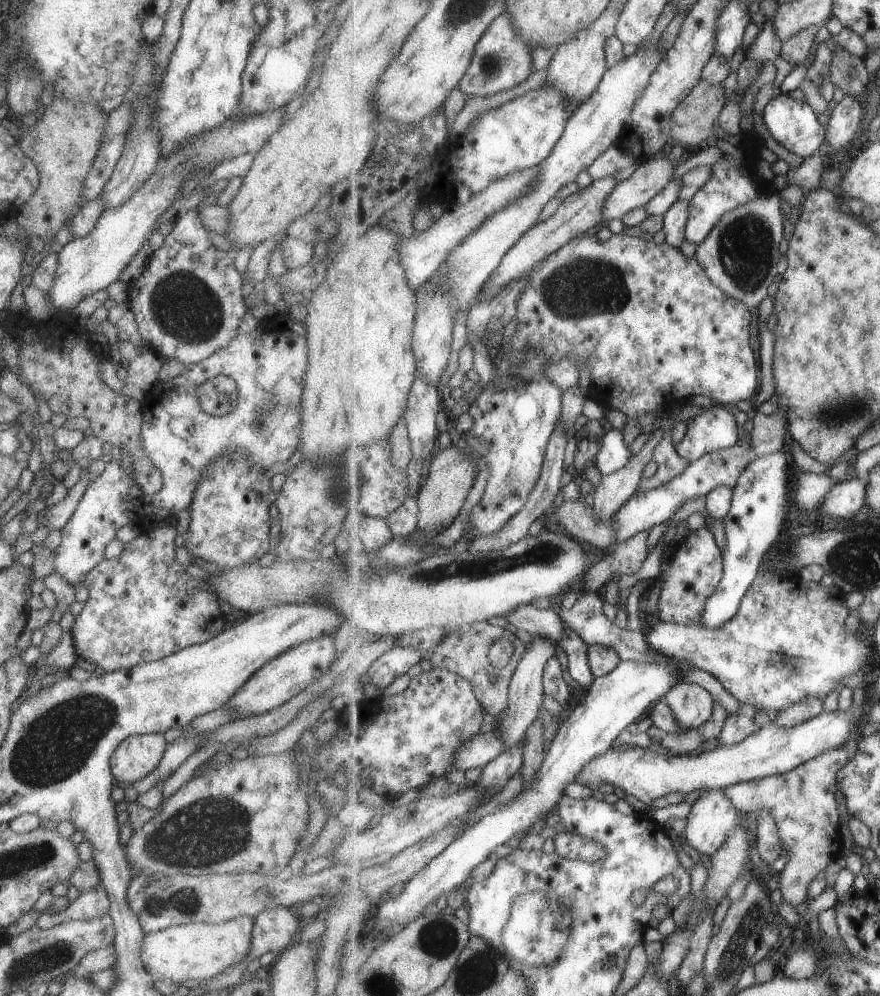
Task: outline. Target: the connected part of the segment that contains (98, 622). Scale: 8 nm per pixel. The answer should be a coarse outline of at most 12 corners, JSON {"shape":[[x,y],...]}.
{"shape":[[170,524],[85,574],[75,655],[103,672],[225,629]]}

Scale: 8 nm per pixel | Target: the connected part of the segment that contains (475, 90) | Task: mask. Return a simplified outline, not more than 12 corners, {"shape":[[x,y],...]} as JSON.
{"shape":[[500,14],[460,90],[493,96],[525,82],[534,51]]}

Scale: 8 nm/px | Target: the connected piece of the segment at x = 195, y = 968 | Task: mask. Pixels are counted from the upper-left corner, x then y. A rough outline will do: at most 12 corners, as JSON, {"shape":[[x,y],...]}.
{"shape":[[253,918],[143,934],[156,980],[207,980],[249,954]]}

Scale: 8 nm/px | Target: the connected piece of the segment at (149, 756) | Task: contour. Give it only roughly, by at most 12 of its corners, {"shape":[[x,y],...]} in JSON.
{"shape":[[162,733],[131,735],[109,758],[115,783],[147,778],[165,748]]}

